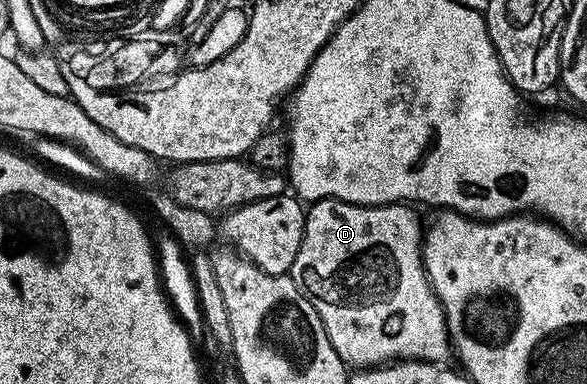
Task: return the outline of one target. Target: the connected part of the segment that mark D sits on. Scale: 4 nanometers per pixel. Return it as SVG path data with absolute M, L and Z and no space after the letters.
M332 200L315 201L306 209L304 239L288 276L316 307L336 355L347 366L451 360L446 316L422 266L424 225L410 209L406 203L353 205Z

